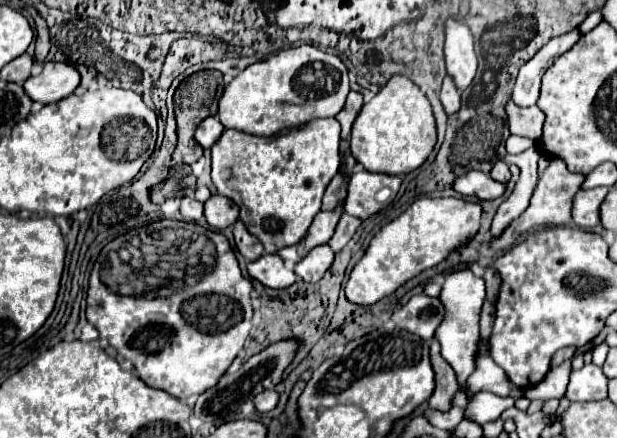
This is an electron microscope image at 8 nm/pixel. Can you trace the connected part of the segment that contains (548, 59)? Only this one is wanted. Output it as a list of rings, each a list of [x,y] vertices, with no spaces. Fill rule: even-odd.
[[[579,28],[565,32],[557,38],[553,38],[549,44],[545,44],[521,70],[515,80],[513,88],[513,102],[517,106],[533,106],[539,98],[539,88],[541,88],[541,78],[545,70],[567,50],[573,48],[575,42],[579,42],[581,32]]]

